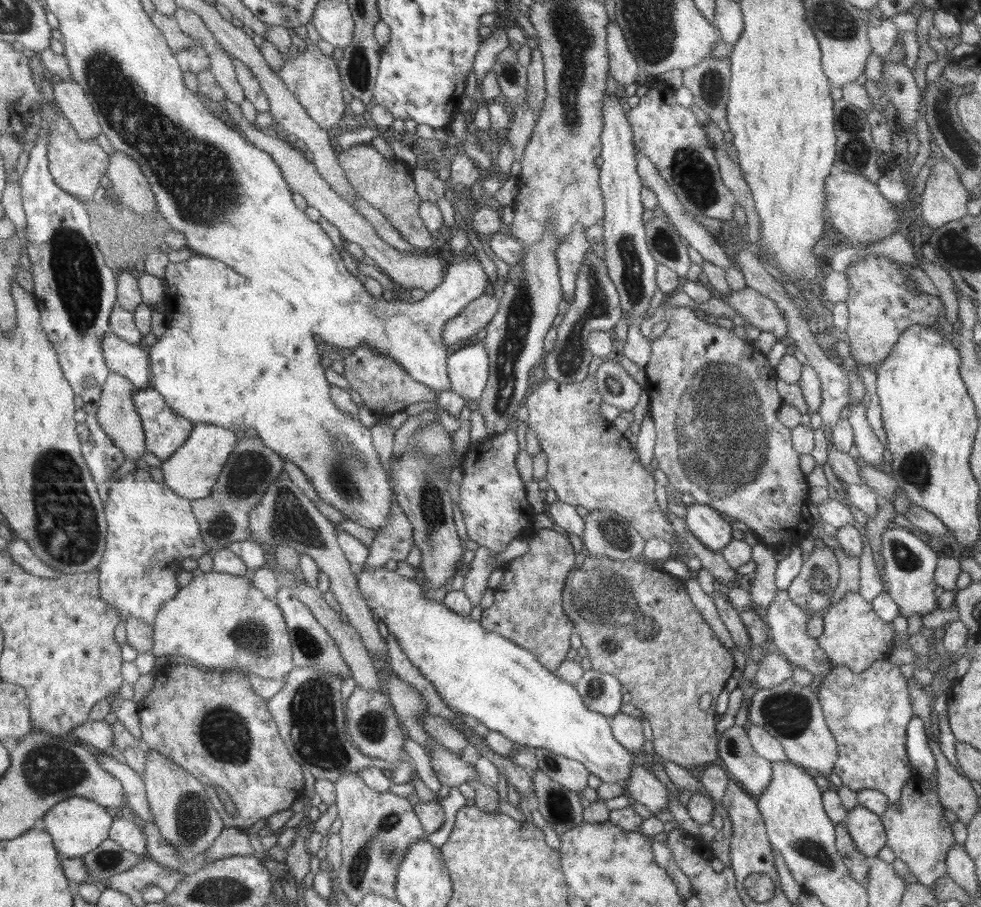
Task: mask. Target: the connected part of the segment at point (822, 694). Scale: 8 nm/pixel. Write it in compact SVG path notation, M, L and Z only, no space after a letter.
M889 659L875 660L860 674L845 666L834 666L831 673L823 679L817 693L826 724L837 742L838 756L833 772L850 790L878 790L887 796L890 803L899 802L902 787L908 779L915 777L906 753L906 728L914 714L907 687L908 679L900 673L899 667Z

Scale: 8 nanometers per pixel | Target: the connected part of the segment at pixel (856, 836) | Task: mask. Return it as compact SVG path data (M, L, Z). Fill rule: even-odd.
M857 805L847 811L847 818L847 829L855 847L865 857L876 857L887 841L881 817L862 805Z

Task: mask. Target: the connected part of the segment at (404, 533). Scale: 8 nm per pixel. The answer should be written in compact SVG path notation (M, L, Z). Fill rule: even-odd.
M390 466L383 468L386 476L389 477L388 484L392 490L390 497L391 515L388 524L377 533L372 546L369 546L368 559L364 563L364 570L372 572L376 568L382 568L389 560L396 562L404 561L415 542L413 539L413 528L408 517L404 514L404 509L400 509L394 485L390 477Z

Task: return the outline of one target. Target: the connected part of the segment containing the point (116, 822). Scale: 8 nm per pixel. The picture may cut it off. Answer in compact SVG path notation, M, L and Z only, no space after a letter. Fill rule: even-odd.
M115 816L109 830L109 838L115 840L128 852L146 855L147 840L138 821L130 821L122 816Z

